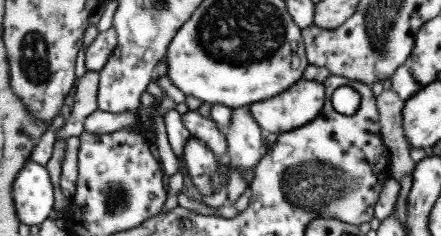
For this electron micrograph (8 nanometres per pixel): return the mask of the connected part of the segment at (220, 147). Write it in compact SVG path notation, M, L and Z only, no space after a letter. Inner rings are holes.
M191 110L178 117L190 135L199 138L201 142L207 145L216 158L228 152L225 131L220 130L213 120L205 119L197 111Z

